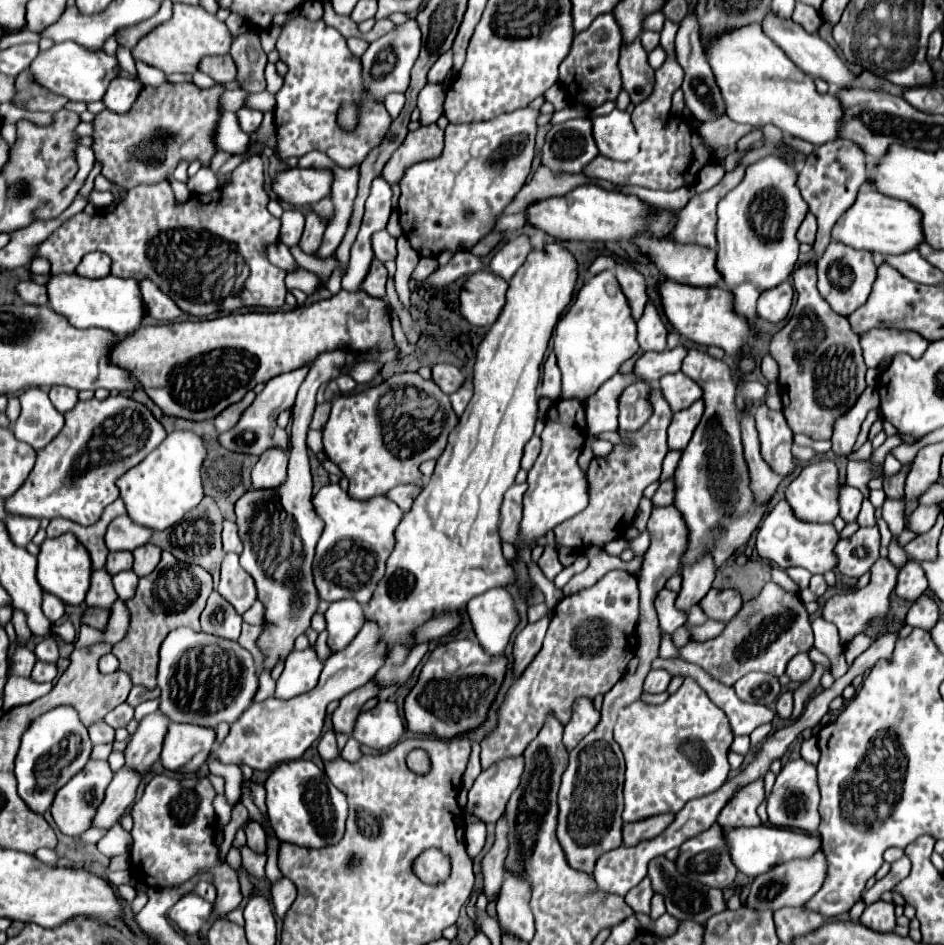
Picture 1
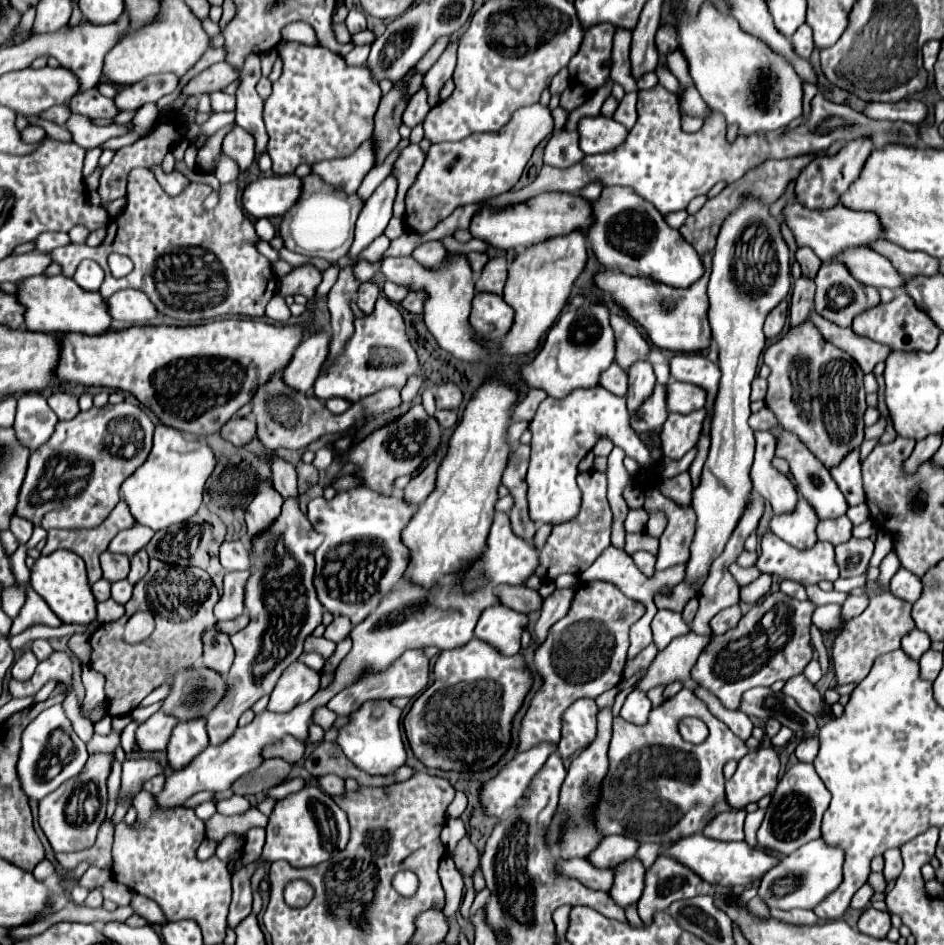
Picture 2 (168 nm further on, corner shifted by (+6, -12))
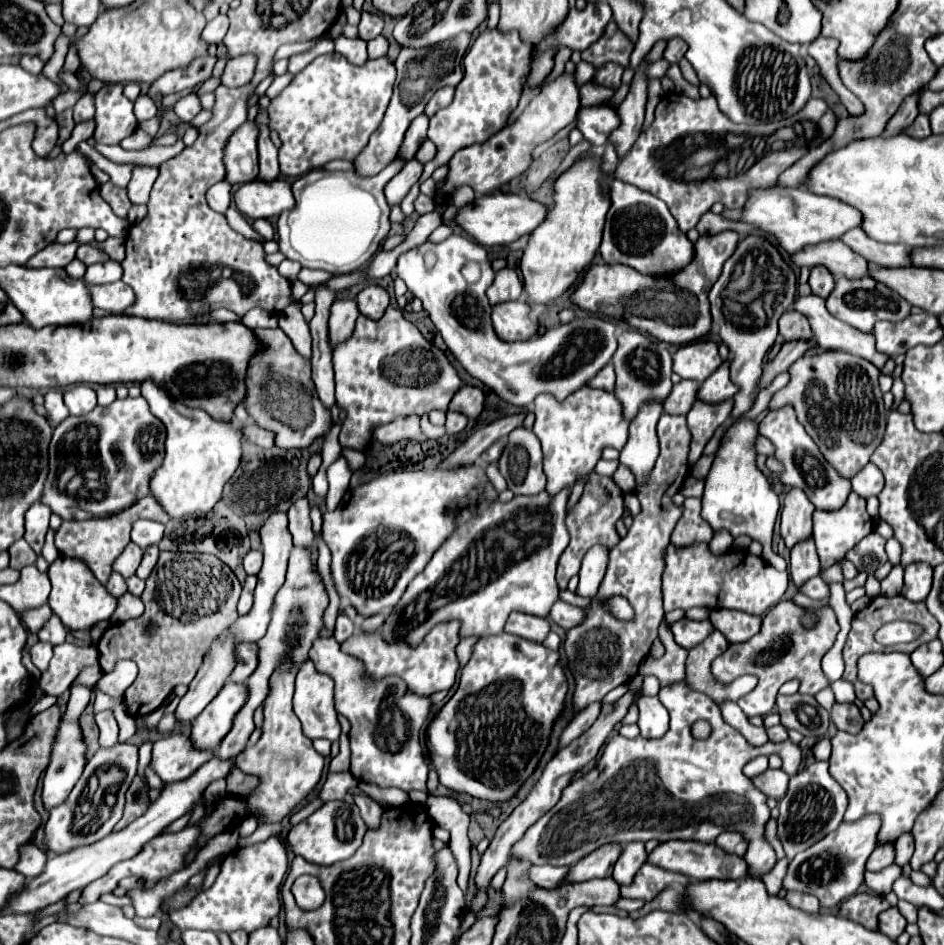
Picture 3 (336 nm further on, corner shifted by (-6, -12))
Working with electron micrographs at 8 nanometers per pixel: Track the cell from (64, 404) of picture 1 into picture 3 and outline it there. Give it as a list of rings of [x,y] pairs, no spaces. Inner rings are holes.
[[[79,383],[69,388],[65,394],[65,406],[71,416],[85,416],[97,406],[95,390],[86,383]]]

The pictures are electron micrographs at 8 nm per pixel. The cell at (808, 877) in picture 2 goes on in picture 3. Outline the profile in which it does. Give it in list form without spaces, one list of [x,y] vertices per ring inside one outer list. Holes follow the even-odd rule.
[[[867,816],[859,822],[843,822],[835,832],[827,834],[823,840],[819,840],[815,846],[799,852],[789,862],[787,876],[783,878],[783,888],[787,892],[803,892],[813,894],[819,898],[823,908],[833,908],[839,902],[851,898],[857,888],[863,884],[863,872],[865,862],[875,850],[875,834],[879,832],[879,818]]]

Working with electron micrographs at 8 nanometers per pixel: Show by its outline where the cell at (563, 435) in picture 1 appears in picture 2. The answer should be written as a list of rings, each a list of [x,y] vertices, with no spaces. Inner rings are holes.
[[[599,386],[573,390],[567,398],[545,398],[535,416],[529,422],[531,432],[531,464],[527,472],[529,484],[529,516],[535,522],[563,524],[571,520],[581,506],[581,490],[575,482],[579,466],[579,444],[597,444],[601,438],[609,438],[613,446],[619,446],[633,460],[647,464],[649,450],[639,442],[639,436],[627,422],[629,414],[625,398],[615,396]]]

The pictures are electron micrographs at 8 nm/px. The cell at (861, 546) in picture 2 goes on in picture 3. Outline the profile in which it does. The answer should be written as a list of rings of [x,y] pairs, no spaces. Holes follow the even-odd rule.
[[[871,532],[847,552],[847,560],[851,560],[859,572],[873,574],[887,560],[885,538],[881,538],[877,532]]]

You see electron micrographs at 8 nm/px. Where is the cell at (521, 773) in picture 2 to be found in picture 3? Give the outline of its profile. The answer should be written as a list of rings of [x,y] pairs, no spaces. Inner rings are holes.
[[[593,702],[591,706],[587,706],[581,714],[578,714],[569,726],[563,730],[563,734],[561,734],[561,738],[559,738],[559,746],[557,746],[557,750],[565,748],[569,742],[572,742],[574,739],[581,736],[583,732],[588,730],[588,728],[593,725],[593,722],[597,720],[599,712],[601,712],[599,702]]]

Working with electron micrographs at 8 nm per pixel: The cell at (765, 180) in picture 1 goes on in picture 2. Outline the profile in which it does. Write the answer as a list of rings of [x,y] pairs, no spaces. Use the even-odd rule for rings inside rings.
[[[745,200],[739,210],[735,210],[721,226],[717,246],[713,248],[713,272],[709,278],[709,324],[711,324],[711,336],[713,342],[719,346],[719,390],[715,394],[713,404],[713,416],[711,416],[711,446],[709,454],[699,478],[699,484],[693,492],[693,510],[697,514],[697,526],[695,536],[691,544],[691,558],[687,566],[685,580],[703,578],[709,574],[709,568],[713,560],[723,552],[731,532],[735,530],[739,518],[743,516],[743,510],[747,510],[747,504],[753,496],[753,482],[749,476],[753,454],[755,454],[755,436],[751,426],[747,424],[751,410],[749,410],[749,394],[751,394],[751,382],[757,376],[757,362],[765,348],[765,334],[763,334],[763,322],[767,314],[781,302],[791,290],[791,266],[789,266],[789,248],[781,236],[779,222],[769,214],[769,206],[763,206],[759,200]]]

